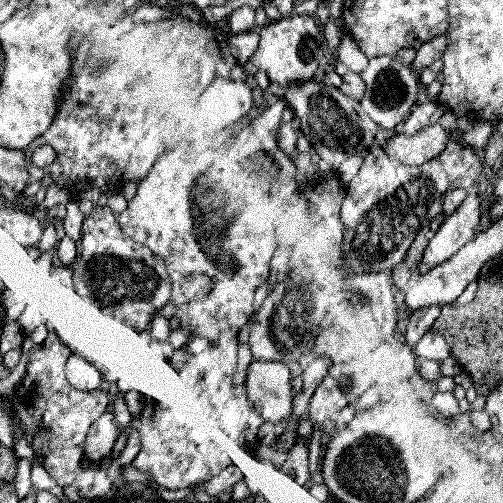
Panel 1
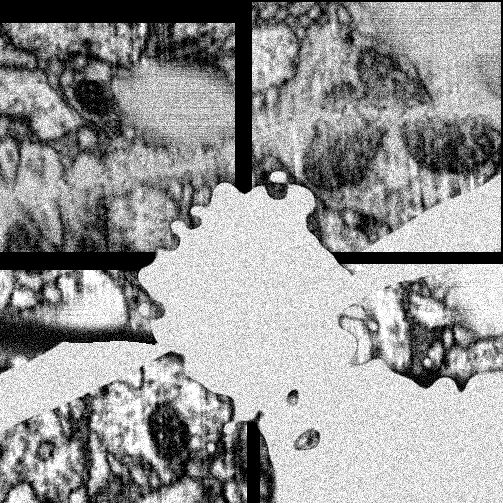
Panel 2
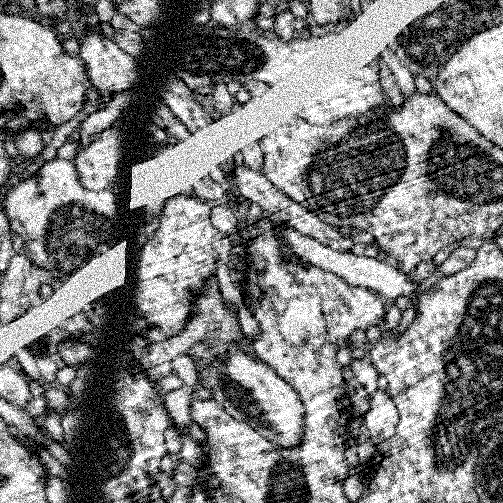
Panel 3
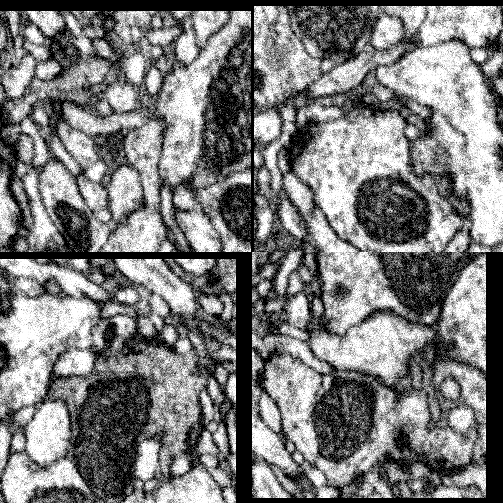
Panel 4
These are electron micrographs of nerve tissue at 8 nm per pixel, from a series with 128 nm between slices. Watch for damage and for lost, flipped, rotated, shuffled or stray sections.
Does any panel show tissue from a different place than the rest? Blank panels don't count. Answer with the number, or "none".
none

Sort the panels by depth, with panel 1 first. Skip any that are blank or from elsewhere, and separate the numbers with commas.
1, 2, 3, 4

